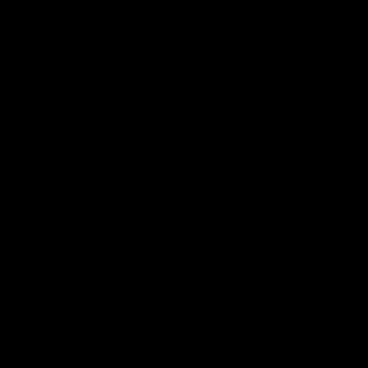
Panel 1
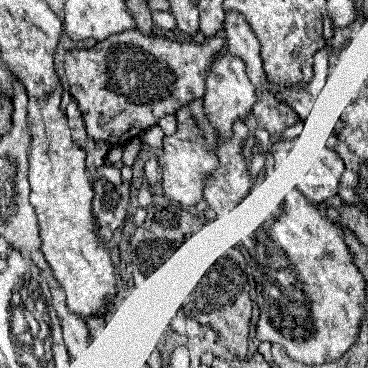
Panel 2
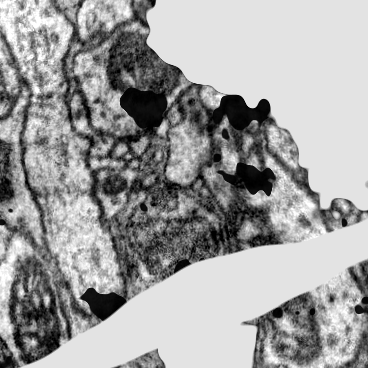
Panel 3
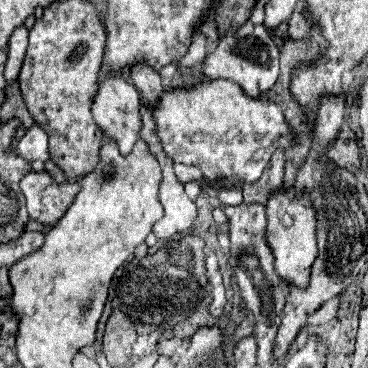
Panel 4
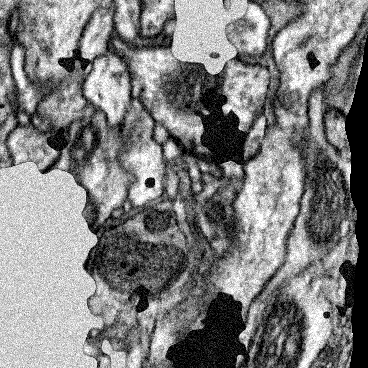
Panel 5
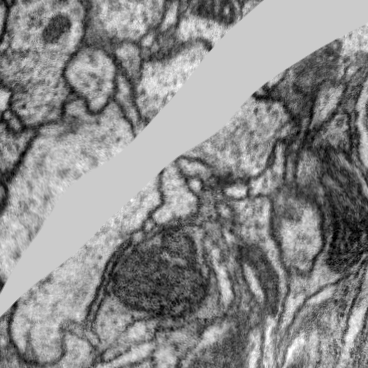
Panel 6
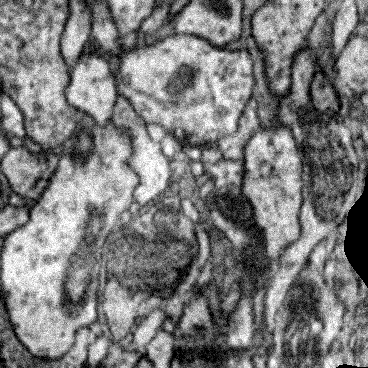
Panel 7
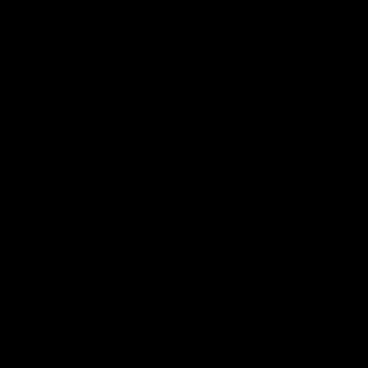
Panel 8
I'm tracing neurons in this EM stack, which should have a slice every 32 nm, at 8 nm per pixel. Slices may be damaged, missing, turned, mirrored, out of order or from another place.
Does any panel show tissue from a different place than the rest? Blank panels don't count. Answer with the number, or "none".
none

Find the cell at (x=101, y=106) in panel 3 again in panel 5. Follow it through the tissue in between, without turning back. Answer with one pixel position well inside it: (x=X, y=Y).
(x=171, y=81)

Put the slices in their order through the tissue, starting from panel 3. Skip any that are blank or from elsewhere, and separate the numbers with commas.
3, 2, 5, 7, 4, 6

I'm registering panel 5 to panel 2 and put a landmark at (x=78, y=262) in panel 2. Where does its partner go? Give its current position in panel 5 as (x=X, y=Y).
(x=240, y=274)

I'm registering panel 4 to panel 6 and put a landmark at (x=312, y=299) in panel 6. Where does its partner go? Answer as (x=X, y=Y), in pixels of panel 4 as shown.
(x=315, y=316)

